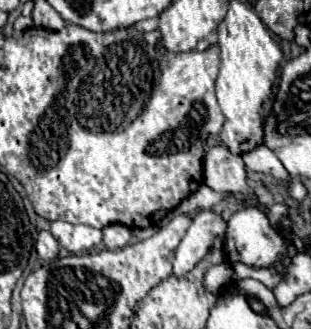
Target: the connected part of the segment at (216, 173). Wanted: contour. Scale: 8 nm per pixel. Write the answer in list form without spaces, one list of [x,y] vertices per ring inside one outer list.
[[[214,146],[204,156],[204,184],[216,192],[248,196],[244,162],[224,146]]]

